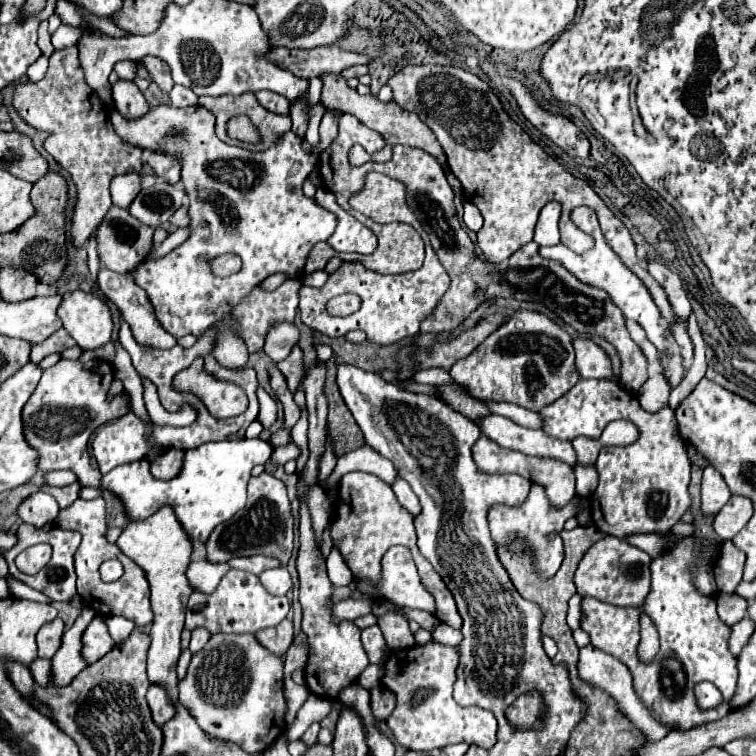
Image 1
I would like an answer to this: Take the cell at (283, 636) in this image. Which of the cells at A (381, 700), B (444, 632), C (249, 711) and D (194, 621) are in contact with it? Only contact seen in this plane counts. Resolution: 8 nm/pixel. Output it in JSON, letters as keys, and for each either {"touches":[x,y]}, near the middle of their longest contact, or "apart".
{"A":"apart","B":"apart","C":{"touches":[266,647]},"D":{"touches":[271,626]}}

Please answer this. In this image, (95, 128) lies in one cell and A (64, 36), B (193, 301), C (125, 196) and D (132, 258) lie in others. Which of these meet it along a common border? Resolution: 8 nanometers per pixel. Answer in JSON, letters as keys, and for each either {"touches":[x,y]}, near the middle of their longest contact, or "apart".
{"A":{"touches":[65,48]},"B":{"touches":[119,136]},"C":{"touches":[110,183]},"D":{"touches":[104,215]}}

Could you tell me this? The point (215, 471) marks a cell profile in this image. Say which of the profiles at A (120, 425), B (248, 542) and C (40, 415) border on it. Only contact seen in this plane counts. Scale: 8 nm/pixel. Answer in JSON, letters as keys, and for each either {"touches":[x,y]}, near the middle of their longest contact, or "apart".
{"A":{"touches":[123,464]},"B":{"touches":[222,522]},"C":{"touches":[99,482]}}

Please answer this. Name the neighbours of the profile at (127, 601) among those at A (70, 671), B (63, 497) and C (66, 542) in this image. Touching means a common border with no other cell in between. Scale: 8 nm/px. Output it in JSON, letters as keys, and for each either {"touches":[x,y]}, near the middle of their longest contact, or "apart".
{"A":{"touches":[90,608]},"B":{"touches":[68,505]},"C":{"touches":[75,552]}}

